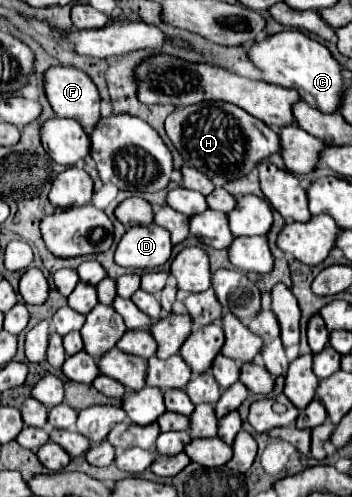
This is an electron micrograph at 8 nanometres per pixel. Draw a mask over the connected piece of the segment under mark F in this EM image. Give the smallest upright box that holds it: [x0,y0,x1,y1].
[45,66,101,132]

